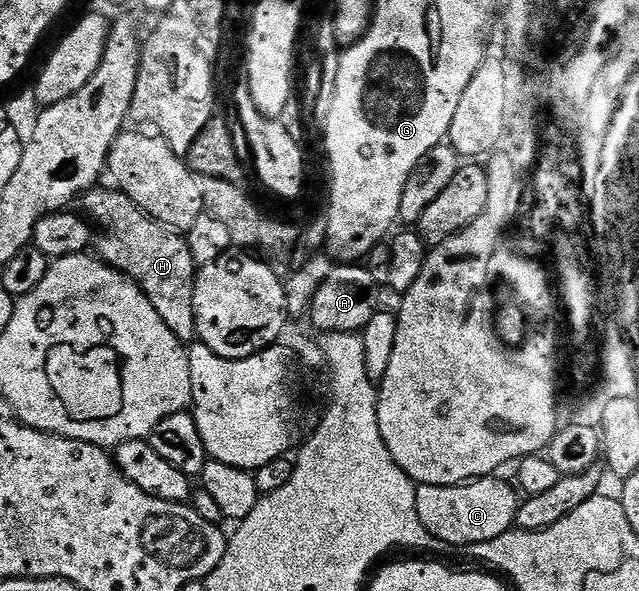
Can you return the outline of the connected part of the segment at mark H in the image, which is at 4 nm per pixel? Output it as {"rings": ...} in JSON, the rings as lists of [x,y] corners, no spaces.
{"rings":[[[113,186],[101,187],[94,187],[83,197],[88,219],[100,231],[101,228],[105,231],[99,236],[100,259],[120,268],[136,280],[149,295],[149,300],[161,311],[161,317],[172,332],[183,342],[188,341],[188,336],[192,337],[195,332],[193,299],[199,271],[197,259],[189,249],[188,239],[180,231],[148,216],[126,192]]]}

